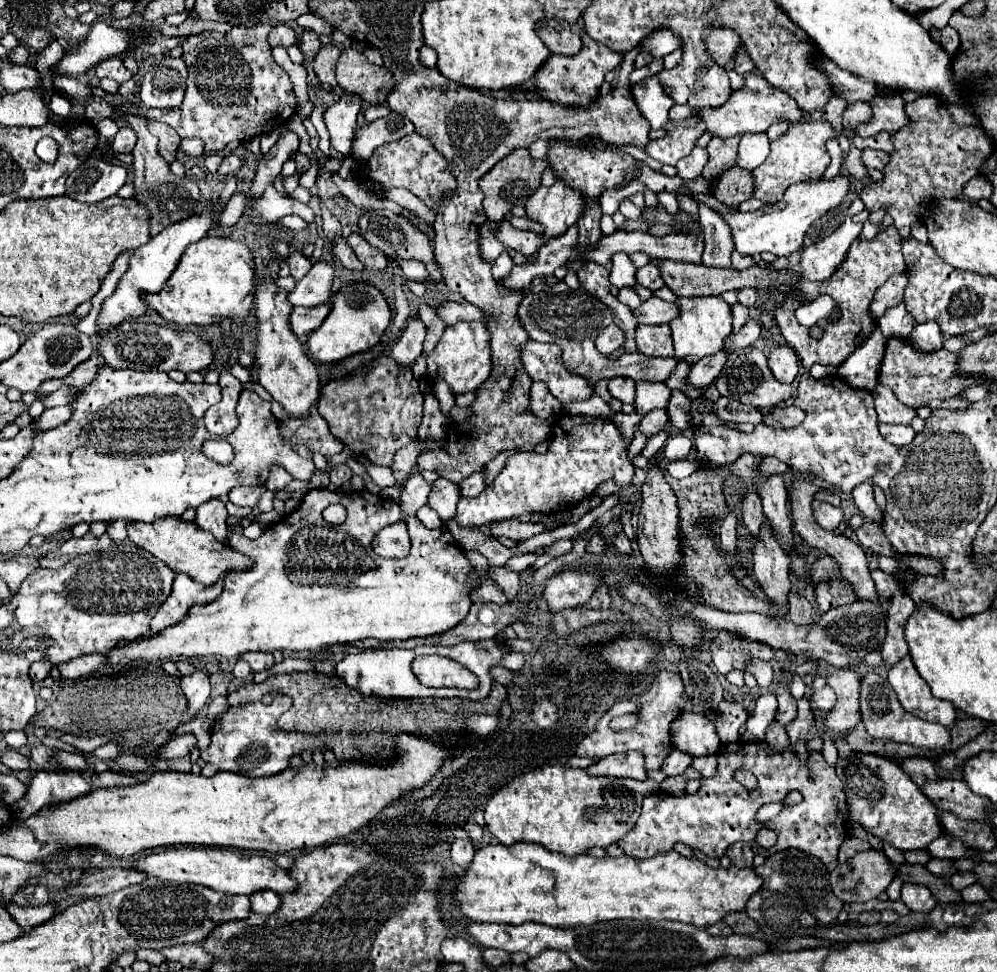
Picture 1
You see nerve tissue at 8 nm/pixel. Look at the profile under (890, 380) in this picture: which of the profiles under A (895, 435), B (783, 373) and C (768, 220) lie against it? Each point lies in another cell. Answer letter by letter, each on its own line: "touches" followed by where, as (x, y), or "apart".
A: apart
B: apart
C: apart

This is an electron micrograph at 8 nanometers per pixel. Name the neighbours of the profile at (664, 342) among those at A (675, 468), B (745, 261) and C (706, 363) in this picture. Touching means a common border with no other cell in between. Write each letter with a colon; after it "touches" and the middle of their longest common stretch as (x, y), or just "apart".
A: apart
B: apart
C: apart

